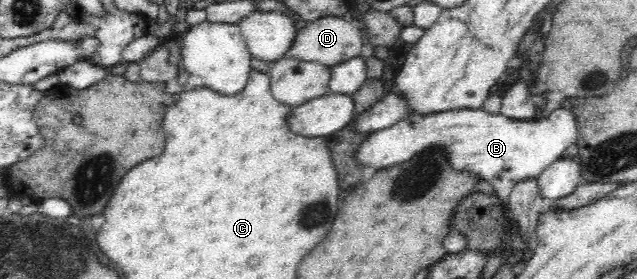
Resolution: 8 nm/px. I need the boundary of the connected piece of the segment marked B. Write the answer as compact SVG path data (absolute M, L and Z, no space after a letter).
M562 106L549 114L547 118L534 118L532 120L514 120L503 114L491 114L483 108L470 110L449 110L442 113L412 114L388 128L373 132L358 148L356 161L366 166L374 166L378 170L408 162L408 158L415 157L420 152L432 149L441 150L445 156L450 156L454 169L474 173L492 185L504 202L509 202L510 194L520 182L536 180L554 162L564 158L564 152L574 146L577 140L577 124L572 112Z

